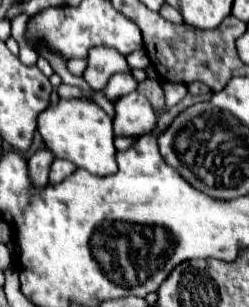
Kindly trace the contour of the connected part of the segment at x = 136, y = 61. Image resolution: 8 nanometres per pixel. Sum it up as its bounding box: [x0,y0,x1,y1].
[125,50,151,70]

